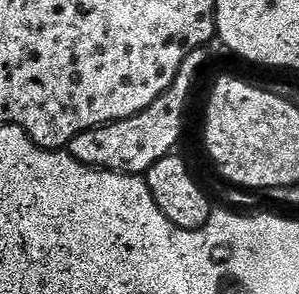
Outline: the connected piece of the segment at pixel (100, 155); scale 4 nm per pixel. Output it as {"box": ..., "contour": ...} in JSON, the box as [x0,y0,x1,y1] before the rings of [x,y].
{"box":[69,49,209,176],"contour":[[[205,49],[191,52],[183,61],[173,84],[150,107],[143,109],[143,113],[114,123],[104,123],[102,127],[79,133],[79,137],[69,143],[69,155],[75,157],[75,161],[79,161],[83,166],[96,167],[98,171],[144,176],[145,172],[151,169],[151,165],[155,165],[155,161],[174,154],[176,147],[173,146],[181,139],[185,102],[189,99],[197,70],[209,59],[207,52]]]}

